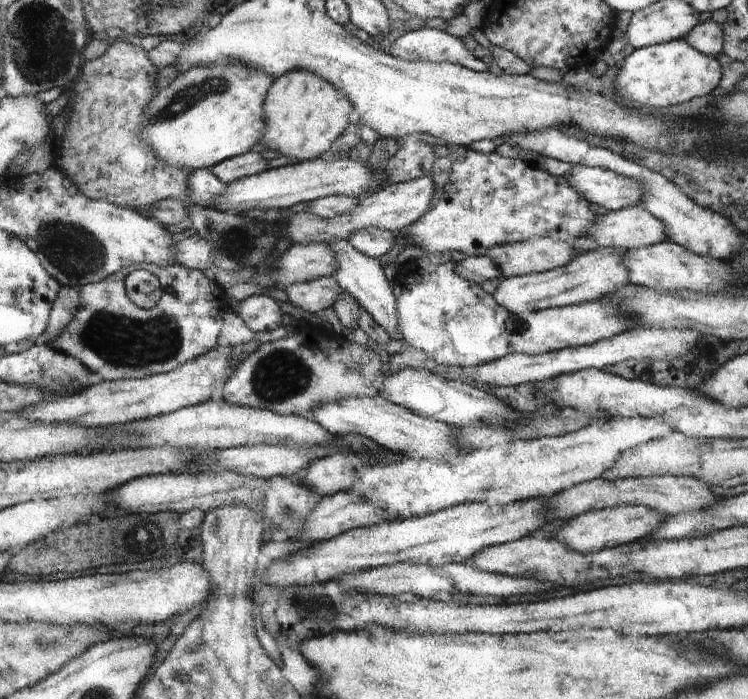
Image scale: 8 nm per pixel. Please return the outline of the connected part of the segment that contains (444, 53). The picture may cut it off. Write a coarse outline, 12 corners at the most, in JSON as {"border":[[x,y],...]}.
{"border":[[422,27],[401,34],[389,53],[405,61],[489,68],[461,37]]}

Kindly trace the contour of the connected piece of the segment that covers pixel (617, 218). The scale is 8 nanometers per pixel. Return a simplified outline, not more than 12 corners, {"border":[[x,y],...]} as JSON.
{"border":[[644,207],[598,215],[588,237],[600,247],[649,247],[669,238]]}

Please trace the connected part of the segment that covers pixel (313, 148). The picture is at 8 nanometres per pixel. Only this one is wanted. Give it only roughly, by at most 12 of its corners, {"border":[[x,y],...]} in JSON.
{"border":[[294,69],[265,96],[262,148],[293,162],[324,154],[352,103]]}

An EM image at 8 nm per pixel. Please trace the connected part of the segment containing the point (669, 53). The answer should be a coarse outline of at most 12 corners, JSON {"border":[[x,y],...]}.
{"border":[[685,38],[619,60],[618,96],[666,108],[706,96],[718,59]]}

